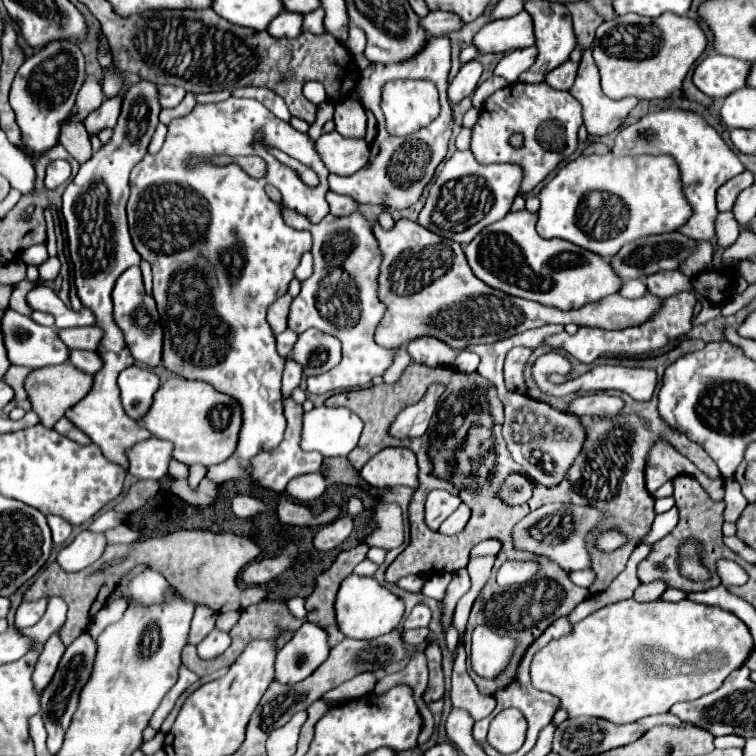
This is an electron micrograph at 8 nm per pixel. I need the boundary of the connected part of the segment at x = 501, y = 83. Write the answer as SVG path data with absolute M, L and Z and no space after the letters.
M488 78L486 82L482 82L476 90L474 90L474 94L472 94L472 106L474 108L482 108L482 104L484 104L484 100L490 96L490 94L494 94L496 90L500 90L500 88L504 88L504 86L508 86L508 82L504 80L504 78Z

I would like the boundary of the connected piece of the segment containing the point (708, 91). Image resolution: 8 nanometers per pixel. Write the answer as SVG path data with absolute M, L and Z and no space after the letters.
M712 54L706 56L694 70L694 86L710 98L726 98L746 86L750 64L744 60Z

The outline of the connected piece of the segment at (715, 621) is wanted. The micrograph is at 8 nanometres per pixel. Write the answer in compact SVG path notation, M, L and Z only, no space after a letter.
M628 598L592 612L574 624L568 636L552 640L552 644L534 656L530 674L534 688L560 698L560 708L568 712L568 718L590 716L612 724L630 724L644 716L668 712L676 702L696 700L714 692L732 670L744 664L752 650L754 644L748 626L732 612L692 600L668 602L658 598L640 604L634 598Z

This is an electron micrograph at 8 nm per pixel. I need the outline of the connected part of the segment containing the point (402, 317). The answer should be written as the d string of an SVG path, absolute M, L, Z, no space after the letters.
M400 218L390 230L384 230L378 222L374 222L372 232L380 244L380 252L384 254L384 260L380 262L378 296L386 304L386 312L376 326L376 344L384 348L400 348L410 340L434 336L446 342L450 348L462 350L474 344L494 344L496 340L504 340L506 336L514 336L544 324L576 324L620 330L642 324L660 308L660 298L652 294L644 294L636 300L612 294L600 302L586 304L580 310L566 312L546 308L538 302L514 298L486 286L472 274L458 242L438 236L422 228L418 222Z

